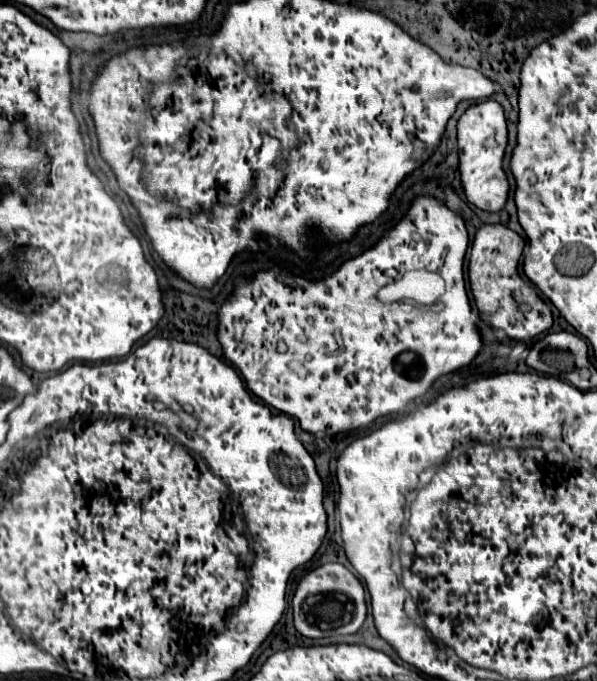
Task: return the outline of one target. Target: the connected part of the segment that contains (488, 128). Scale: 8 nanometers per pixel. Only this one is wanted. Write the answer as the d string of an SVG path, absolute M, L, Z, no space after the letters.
M486 99L474 103L458 121L458 147L460 147L460 173L466 197L472 205L486 211L500 211L506 205L510 183L504 169L504 153L508 147L506 115L498 101Z

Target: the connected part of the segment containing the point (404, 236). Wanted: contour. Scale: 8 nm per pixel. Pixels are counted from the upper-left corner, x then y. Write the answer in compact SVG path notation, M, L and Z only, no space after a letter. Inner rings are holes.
M420 195L412 201L410 209L406 211L406 215L400 219L400 223L396 223L394 227L386 229L384 235L378 239L376 245L372 245L370 249L366 249L364 253L360 253L358 257L350 259L350 261L344 261L334 273L318 279L318 281L312 281L312 279L306 279L306 277L298 277L294 275L288 267L284 265L274 265L270 269L260 269L256 271L252 277L238 277L234 281L234 291L228 295L228 299L224 301L224 305L220 307L218 311L218 341L222 345L222 351L224 351L224 357L242 373L248 389L258 397L262 399L264 403L276 407L278 411L290 415L290 417L296 417L302 425L304 431L308 433L326 433L326 435L336 435L336 433L344 433L344 431L352 431L352 429L360 429L360 427L368 427L372 421L376 421L378 417L384 417L384 415L392 415L392 413L400 413L406 409L408 403L412 403L416 397L422 397L424 393L428 393L428 389L432 387L432 383L442 377L442 375L448 375L448 373L454 373L458 371L460 367L466 367L470 365L484 341L482 341L482 335L480 335L480 329L476 325L476 319L474 319L474 311L472 311L472 305L470 305L470 299L468 299L468 293L466 293L466 283L464 283L464 257L466 257L466 249L468 249L468 227L466 227L466 221L462 217L462 213L458 211L452 211L442 199L438 197L430 197L430 195ZM410 269L426 269L426 271L434 271L438 275L442 275L442 279L446 281L446 293L440 297L438 303L430 305L430 307L420 307L412 301L402 301L402 303L390 303L390 305L384 305L376 299L376 291L380 287L384 287L386 283L390 281L396 281L400 279L406 271Z

